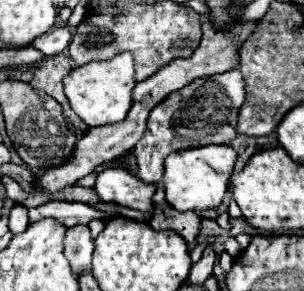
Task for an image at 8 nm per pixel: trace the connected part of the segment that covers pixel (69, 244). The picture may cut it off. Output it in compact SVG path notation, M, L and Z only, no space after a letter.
M83 224L67 228L65 234L65 256L73 266L73 272L91 268L91 254L93 254L93 238L89 228Z

